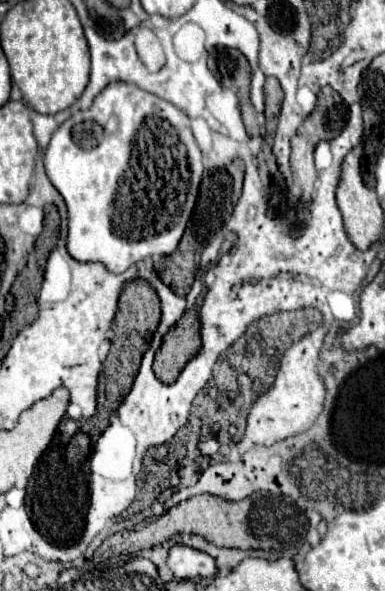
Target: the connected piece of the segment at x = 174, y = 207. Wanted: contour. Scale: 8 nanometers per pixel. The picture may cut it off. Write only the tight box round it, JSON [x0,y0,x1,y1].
[44,82,204,274]

